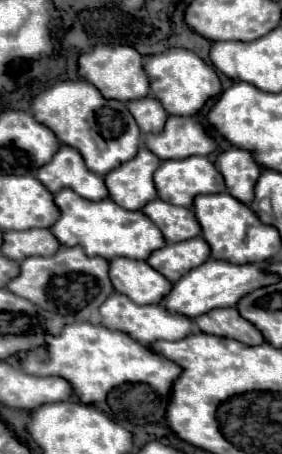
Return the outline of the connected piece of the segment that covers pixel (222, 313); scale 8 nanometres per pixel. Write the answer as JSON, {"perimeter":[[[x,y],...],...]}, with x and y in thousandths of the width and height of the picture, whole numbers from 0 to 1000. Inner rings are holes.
{"perimeter":[[[833,676],[748,681],[720,694],[706,694],[691,703],[691,716],[720,733],[840,747],[876,760],[926,760],[940,751],[933,738],[890,711],[876,711],[876,703],[862,703]]]}

